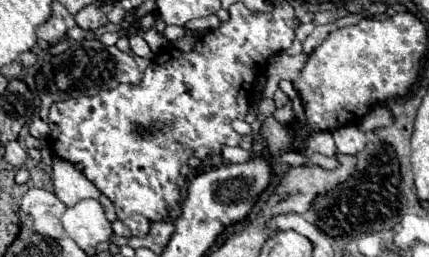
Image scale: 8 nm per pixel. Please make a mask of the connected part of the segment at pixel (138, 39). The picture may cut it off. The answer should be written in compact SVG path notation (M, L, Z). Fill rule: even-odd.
M134 36L134 38L130 38L130 48L132 48L132 52L134 52L136 56L152 58L152 52L150 52L150 48L148 48L148 44L146 44L146 40L144 40L142 36Z

